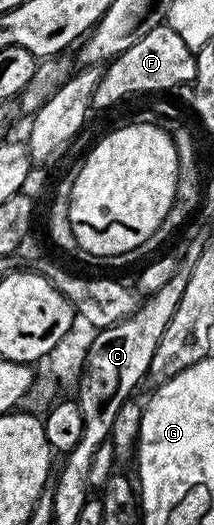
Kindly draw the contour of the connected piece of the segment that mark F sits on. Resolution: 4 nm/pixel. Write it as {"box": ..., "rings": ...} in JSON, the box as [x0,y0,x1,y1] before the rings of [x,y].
{"box":[93,24,197,110],"rings":[[[163,24],[152,28],[152,32],[144,36],[144,40],[136,40],[132,48],[110,59],[102,71],[100,84],[96,84],[93,109],[106,110],[129,94],[146,94],[149,90],[170,90],[173,86],[184,85],[185,82],[186,85],[193,83],[197,63],[195,51],[188,44],[184,44],[184,40],[180,40],[180,36],[170,25]]]}

